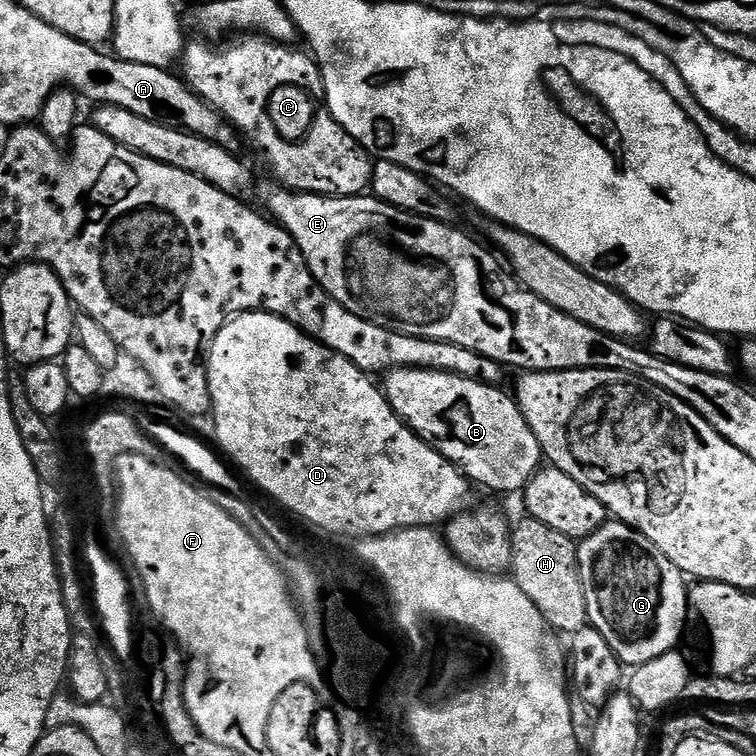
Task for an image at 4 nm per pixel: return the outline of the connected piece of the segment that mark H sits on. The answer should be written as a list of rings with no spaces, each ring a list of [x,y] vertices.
[[[524,518],[512,529],[512,566],[511,575],[516,585],[538,606],[549,625],[565,624],[569,630],[585,627],[588,624],[586,594],[580,581],[578,544],[558,530],[550,530],[546,522]]]

